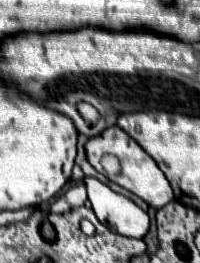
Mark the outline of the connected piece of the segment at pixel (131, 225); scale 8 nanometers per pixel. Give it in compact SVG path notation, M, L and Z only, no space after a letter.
M84 176L88 200L96 218L108 228L128 238L144 238L148 232L148 214L140 210L130 198L110 190L96 178Z

